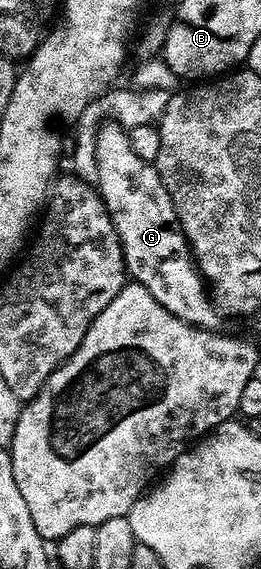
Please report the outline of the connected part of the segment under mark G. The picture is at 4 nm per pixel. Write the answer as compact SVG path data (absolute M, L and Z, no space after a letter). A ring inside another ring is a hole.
M111 119L105 122L94 133L94 168L100 198L104 200L118 231L127 276L135 284L146 287L146 291L150 291L150 295L154 295L154 299L162 303L162 307L166 307L166 311L170 311L187 325L219 330L221 310L210 299L206 282L197 270L184 232L180 230L174 203L155 164L134 155L128 130L123 125Z

